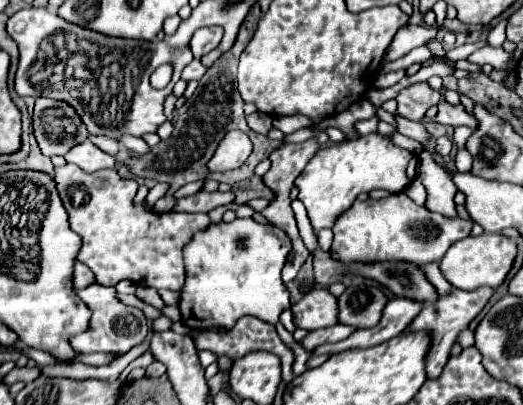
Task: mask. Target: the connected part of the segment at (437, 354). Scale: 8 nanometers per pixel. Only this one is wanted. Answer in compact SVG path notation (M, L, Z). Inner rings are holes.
M480 287L474 291L462 291L462 289L452 289L448 295L438 297L434 303L430 303L430 307L426 307L426 311L422 311L422 315L418 315L418 319L414 319L414 323L410 323L408 331L422 331L428 329L432 331L434 339L432 339L432 347L430 347L430 355L426 359L426 371L428 371L428 379L438 379L444 365L450 359L450 351L454 347L454 343L458 341L458 335L468 329L468 325L482 313L482 309L488 305L490 297L494 295L492 287Z

